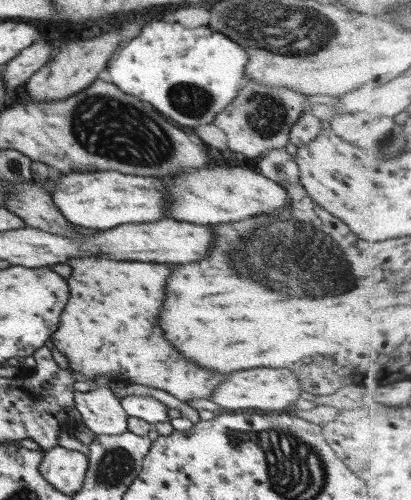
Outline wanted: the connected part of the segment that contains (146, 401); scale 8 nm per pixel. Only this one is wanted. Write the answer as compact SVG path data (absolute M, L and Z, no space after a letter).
M129 395L121 398L120 403L128 416L147 421L151 425L161 421L170 421L167 414L167 406L153 397Z

